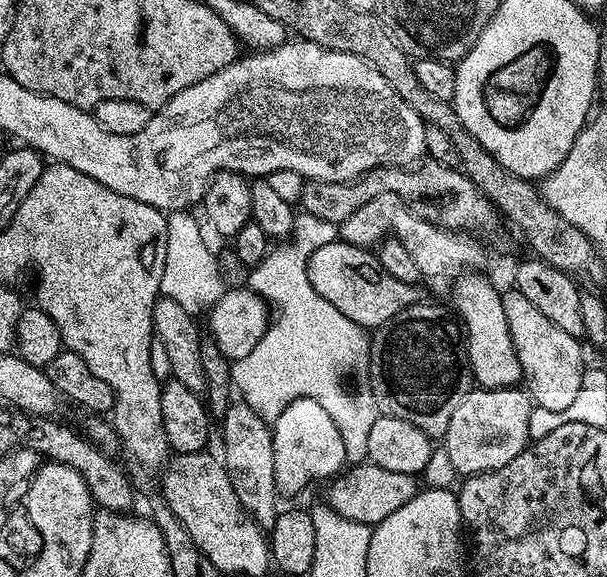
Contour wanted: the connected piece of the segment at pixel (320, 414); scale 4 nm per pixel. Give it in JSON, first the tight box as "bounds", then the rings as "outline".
{"bounds":[273,398,348,497],"outline":[[[297,398],[281,410],[273,422],[273,478],[277,478],[280,497],[295,496],[303,492],[314,480],[330,481],[344,471],[348,463],[345,442],[337,422],[313,398]]]}

